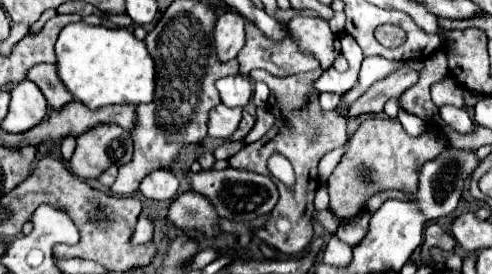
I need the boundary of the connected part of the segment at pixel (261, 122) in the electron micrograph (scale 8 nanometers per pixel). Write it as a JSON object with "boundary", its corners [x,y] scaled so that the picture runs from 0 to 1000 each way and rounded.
{"boundary":[[[520,394],[520,453],[516,453],[516,467],[508,474],[508,489],[496,504],[496,518],[508,526],[508,518],[528,511],[553,460],[557,460],[557,423],[553,423],[545,401]]]}

